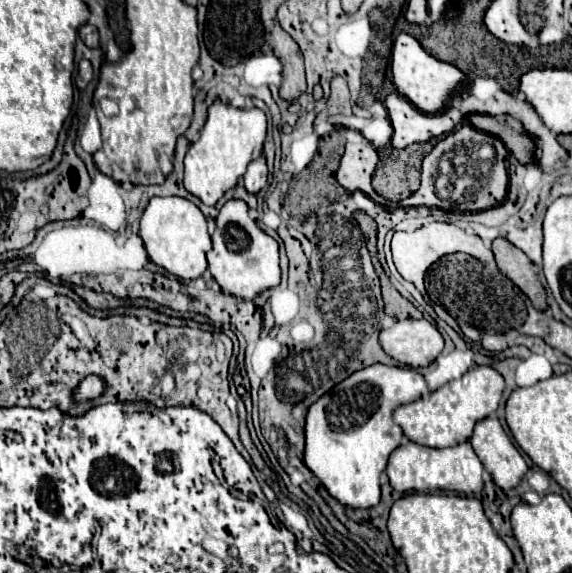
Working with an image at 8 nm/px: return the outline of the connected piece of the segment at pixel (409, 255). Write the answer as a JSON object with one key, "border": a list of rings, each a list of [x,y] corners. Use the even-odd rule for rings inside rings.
{"border":[[[434,221],[434,223],[422,225],[420,229],[416,229],[416,231],[412,231],[412,233],[396,231],[394,237],[392,237],[392,257],[394,257],[394,265],[396,265],[398,273],[400,273],[404,279],[408,279],[410,283],[414,283],[424,299],[432,305],[437,316],[445,321],[459,335],[462,335],[456,320],[449,315],[444,307],[430,301],[425,288],[425,274],[428,267],[430,267],[436,259],[440,259],[442,255],[450,255],[450,253],[456,253],[456,251],[468,253],[468,255],[472,255],[472,257],[476,257],[476,259],[480,259],[480,261],[484,261],[484,263],[488,263],[488,261],[492,259],[492,251],[484,245],[484,241],[482,241],[476,233],[472,233],[472,231],[468,231],[468,229],[460,229],[460,227],[456,227],[456,225],[452,225],[452,223],[444,223],[444,221]]]}

